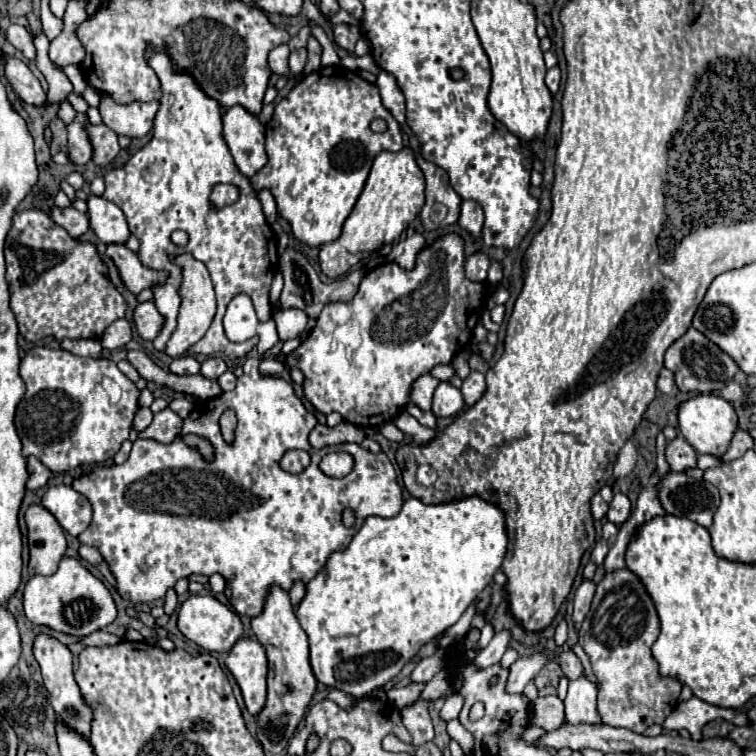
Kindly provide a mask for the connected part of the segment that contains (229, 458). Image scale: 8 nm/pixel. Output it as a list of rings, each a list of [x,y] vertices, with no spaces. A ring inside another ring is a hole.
[[[249,357],[243,363],[245,373],[237,379],[237,387],[215,399],[207,399],[207,407],[195,407],[191,415],[183,419],[181,433],[171,443],[137,439],[123,465],[97,465],[73,481],[73,489],[85,495],[93,507],[93,521],[77,539],[83,545],[99,549],[117,579],[119,595],[129,603],[137,605],[165,597],[169,587],[193,573],[221,573],[227,581],[233,609],[239,615],[255,617],[263,609],[263,599],[273,583],[287,591],[297,579],[307,583],[323,569],[333,551],[345,549],[351,543],[367,517],[395,517],[401,511],[401,485],[387,455],[377,453],[375,457],[355,443],[313,449],[307,437],[317,425],[317,417],[305,409],[289,381],[261,375],[259,363],[261,357]],[[225,409],[235,409],[239,419],[233,445],[223,441],[219,429],[219,417]],[[187,433],[203,435],[213,443],[215,459],[211,463],[205,463],[193,447],[183,443],[183,435]],[[291,449],[303,449],[311,455],[311,465],[299,475],[285,473],[279,465],[285,451]],[[333,451],[347,451],[355,459],[353,471],[341,479],[329,477],[319,469],[321,459]],[[347,507],[355,511],[353,527],[341,523],[341,513]]]

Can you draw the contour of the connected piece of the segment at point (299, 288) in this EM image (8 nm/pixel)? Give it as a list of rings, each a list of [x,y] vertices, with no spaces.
[[[287,247],[287,251],[281,255],[279,263],[281,263],[281,273],[283,273],[283,279],[285,279],[285,287],[281,291],[277,309],[301,309],[311,319],[315,319],[319,315],[319,311],[329,301],[349,301],[355,295],[355,291],[359,287],[359,281],[363,277],[361,269],[353,269],[351,273],[347,273],[345,277],[341,277],[341,279],[333,281],[333,283],[321,283],[317,271],[311,267],[311,263],[301,253],[293,251],[291,247]]]

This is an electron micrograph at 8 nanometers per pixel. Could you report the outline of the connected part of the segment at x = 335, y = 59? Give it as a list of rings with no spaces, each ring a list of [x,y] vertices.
[[[311,23],[311,33],[313,33],[313,35],[317,35],[317,41],[319,41],[319,43],[321,43],[321,47],[323,47],[323,65],[325,65],[325,67],[327,67],[327,65],[337,65],[337,63],[339,63],[339,55],[335,53],[333,41],[329,41],[329,39],[327,39],[325,31],[323,31],[319,25]]]

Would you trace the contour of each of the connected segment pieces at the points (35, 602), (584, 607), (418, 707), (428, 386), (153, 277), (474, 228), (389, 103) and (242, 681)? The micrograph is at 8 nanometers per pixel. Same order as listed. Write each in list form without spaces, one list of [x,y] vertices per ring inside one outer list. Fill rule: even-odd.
[[[63,557],[59,569],[53,575],[35,575],[25,585],[25,615],[35,625],[47,625],[53,631],[85,637],[113,623],[117,609],[107,587],[95,575],[91,575],[79,559]]]
[[[583,581],[577,591],[575,591],[575,609],[573,609],[573,623],[575,623],[575,631],[579,631],[579,625],[583,623],[585,615],[589,613],[589,605],[595,593],[595,585],[593,581]]]
[[[417,699],[417,701],[413,701],[413,703],[409,703],[407,707],[401,709],[403,725],[411,733],[415,745],[433,739],[433,725],[431,725],[427,707],[429,707],[429,701]]]
[[[431,373],[421,375],[419,379],[415,379],[415,383],[409,389],[409,403],[417,405],[421,411],[429,411],[431,397],[433,397],[433,391],[437,385],[439,385],[439,381]]]
[[[111,243],[107,245],[107,255],[115,261],[123,283],[131,293],[141,293],[143,289],[149,289],[153,285],[163,285],[167,281],[165,271],[155,271],[145,267],[139,257],[127,249],[123,243]]]
[[[471,199],[461,201],[459,225],[465,227],[473,237],[479,237],[481,227],[483,227],[483,209],[479,207],[479,203],[475,203]]]
[[[379,71],[379,75],[377,75],[377,87],[381,91],[383,105],[391,111],[391,115],[401,125],[405,125],[405,97],[403,97],[401,89],[397,87],[395,77],[391,73],[387,73],[387,71]]]
[[[239,639],[225,659],[225,667],[233,673],[241,687],[245,707],[251,715],[259,715],[267,701],[267,657],[255,639]]]

